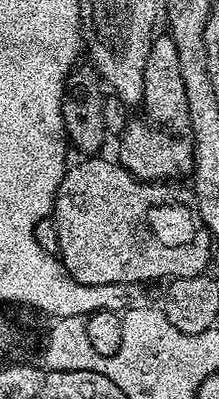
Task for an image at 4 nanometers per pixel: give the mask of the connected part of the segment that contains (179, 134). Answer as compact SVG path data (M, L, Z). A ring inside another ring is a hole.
M157 34L155 38L153 38L152 44L150 45L150 53L146 57L146 69L144 70L144 97L142 100L142 108L144 107L144 112L142 112L137 119L132 117L127 120L127 127L118 139L118 142L120 142L120 156L118 156L120 166L125 167L127 171L131 171L132 174L137 175L138 178L149 181L176 179L183 173L183 171L184 174L191 172L196 162L196 150L194 149L194 137L192 136L192 126L190 125L190 113L186 109L186 85L182 85L182 73L178 73L178 49L174 45L171 34L163 34L164 35Z

